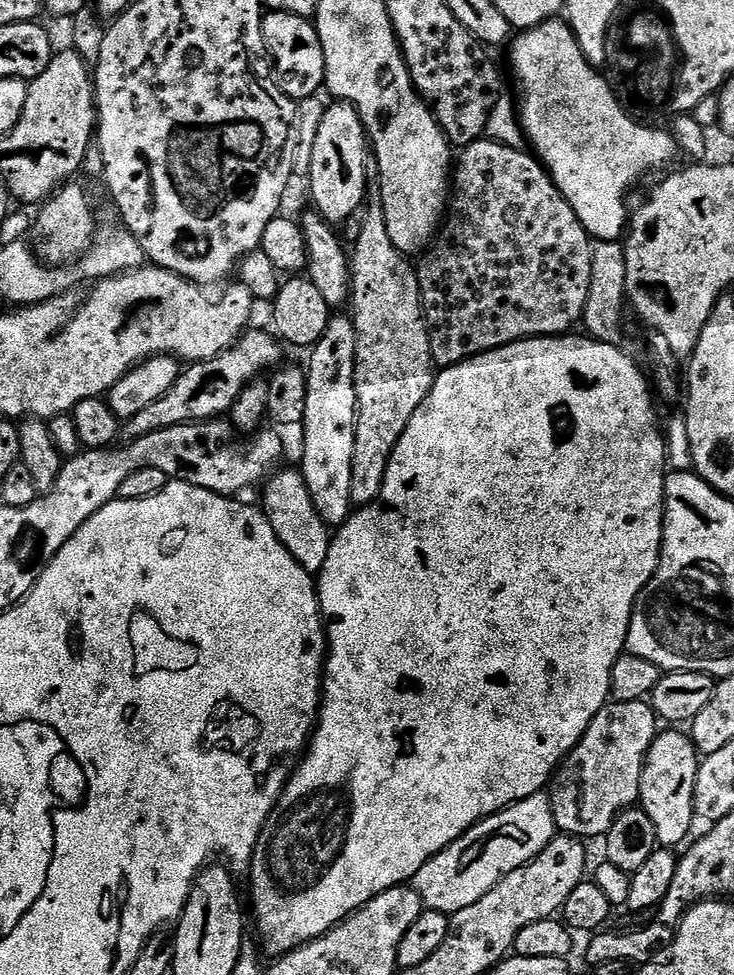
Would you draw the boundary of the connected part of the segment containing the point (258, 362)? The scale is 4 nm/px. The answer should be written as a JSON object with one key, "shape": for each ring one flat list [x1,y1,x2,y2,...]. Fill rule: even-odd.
{"shape":[[254,328,245,331,244,335,222,354,209,360,189,363,181,371,174,386,170,386,170,390,166,390,166,394,162,394,158,402,150,402,150,406,145,406,143,410,138,410,138,414,123,421,123,435,133,441,146,434,154,434,154,430,179,424,193,424,195,420,215,420,231,413,234,402,242,394,244,387,253,380,261,379,265,373,281,363,281,341,271,331,268,333]]}

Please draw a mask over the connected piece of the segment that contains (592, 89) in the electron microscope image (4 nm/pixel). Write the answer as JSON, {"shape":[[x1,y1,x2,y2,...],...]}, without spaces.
{"shape":[[553,18,537,28,523,29,511,41,511,48,512,72,516,75,517,86,520,87,519,121,527,143,530,146,532,143,531,151,544,165,566,202,570,202,574,214,578,214,588,235,599,241,619,241,630,223,628,191,643,176,648,176,659,168,669,167,667,164,675,158,676,150,678,151,676,137,671,131,647,128,634,117,628,116,627,110,620,105,615,90,600,73,603,71,586,58,572,27,563,19]]}

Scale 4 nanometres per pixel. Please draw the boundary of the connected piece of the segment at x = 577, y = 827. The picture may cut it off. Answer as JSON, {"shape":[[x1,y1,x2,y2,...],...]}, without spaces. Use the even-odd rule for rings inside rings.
{"shape":[[612,700,592,716,580,741,550,781,552,817,561,833,577,838,603,837,616,817,640,799,644,759,658,735,658,717,648,700]]}

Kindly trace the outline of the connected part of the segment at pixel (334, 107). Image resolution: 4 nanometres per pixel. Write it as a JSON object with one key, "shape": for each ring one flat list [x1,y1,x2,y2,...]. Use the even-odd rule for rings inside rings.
{"shape":[[329,103,318,126,318,138,314,138,314,158,306,177,306,183,312,187,315,211,329,224,343,226,354,213,365,207,370,179,366,174,366,162,369,159,370,141,360,112,353,104]]}

